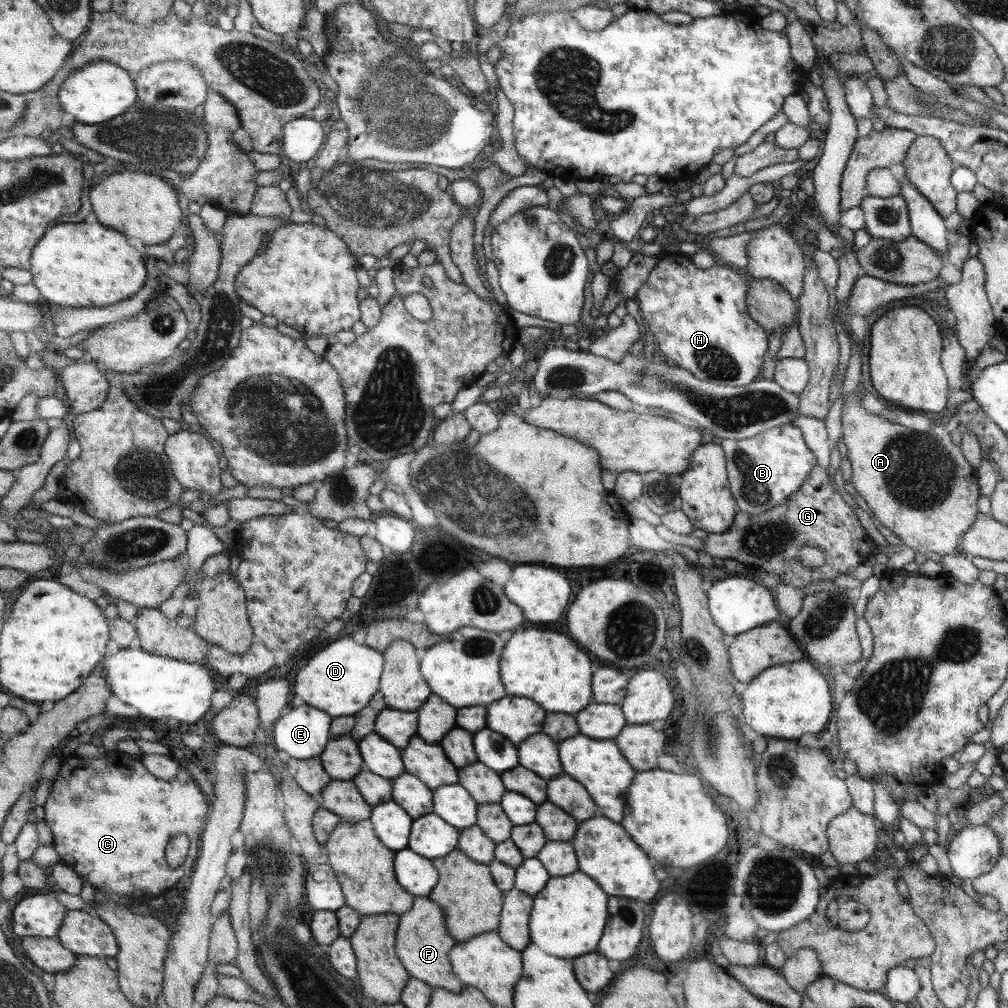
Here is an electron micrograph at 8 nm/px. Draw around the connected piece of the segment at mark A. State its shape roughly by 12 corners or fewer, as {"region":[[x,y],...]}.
{"region":[[846,395],[851,484],[918,559],[954,554],[978,478],[943,425]]}

